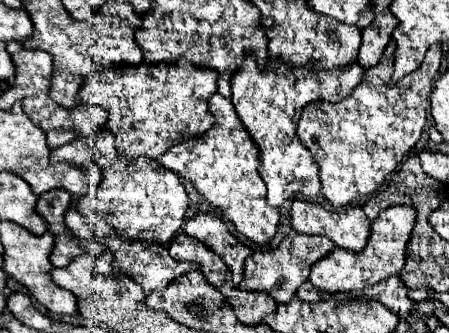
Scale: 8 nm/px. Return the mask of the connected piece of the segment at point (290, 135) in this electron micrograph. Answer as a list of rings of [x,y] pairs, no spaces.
[[[248,56],[240,72],[232,76],[232,104],[244,130],[250,134],[252,142],[258,146],[260,152],[260,176],[268,188],[268,206],[280,208],[286,200],[304,196],[314,198],[320,194],[320,178],[316,162],[312,154],[300,144],[296,136],[296,124],[304,106],[312,102],[340,102],[344,100],[354,86],[362,80],[364,70],[354,62],[344,72],[324,72],[312,74],[308,68],[284,68],[284,64],[268,62],[266,70],[258,74],[258,64]]]

